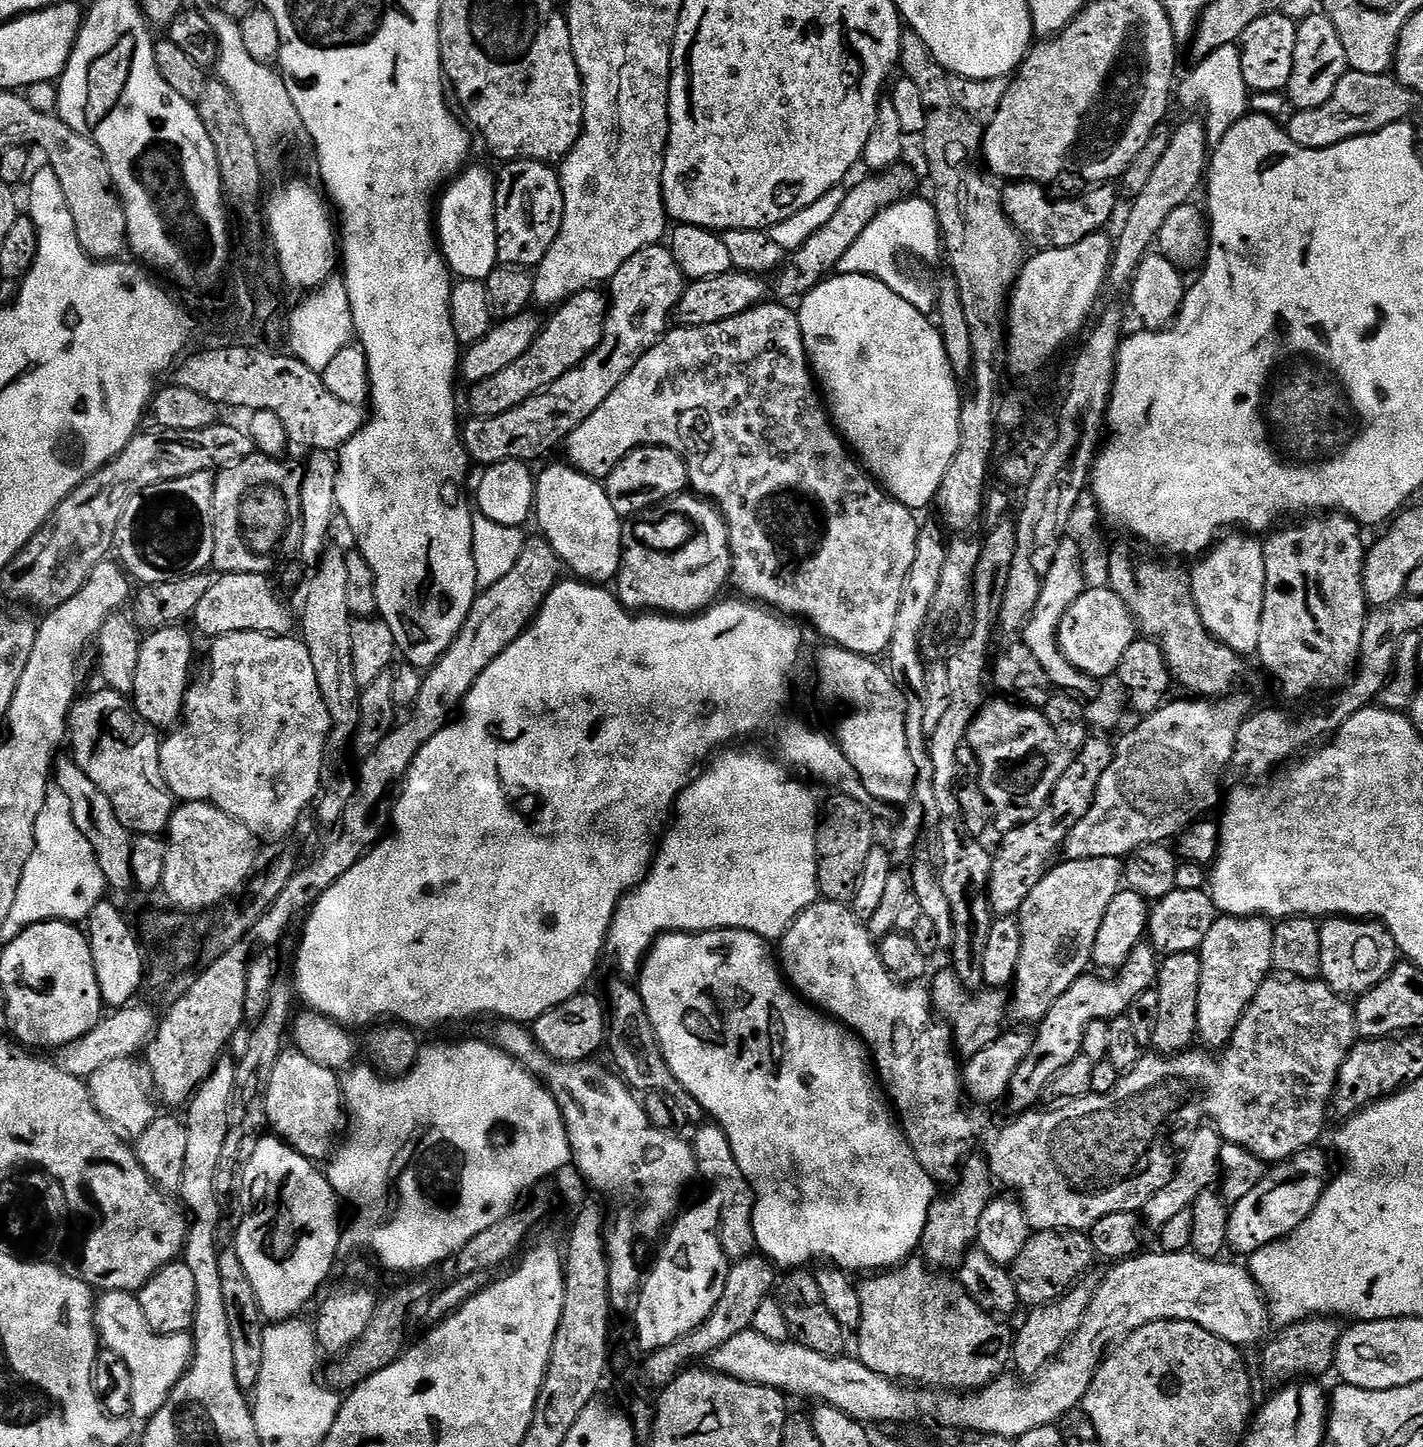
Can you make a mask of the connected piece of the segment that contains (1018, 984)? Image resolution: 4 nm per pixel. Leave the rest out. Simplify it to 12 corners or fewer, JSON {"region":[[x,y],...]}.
{"region":[[1114,857],[1049,867],[1018,913],[1010,1012],[1039,1022],[1087,973]]}

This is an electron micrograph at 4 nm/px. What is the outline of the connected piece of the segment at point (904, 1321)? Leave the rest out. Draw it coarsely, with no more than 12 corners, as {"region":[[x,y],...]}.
{"region":[[915,1259],[859,1281],[860,1363],[967,1394],[1013,1329]]}

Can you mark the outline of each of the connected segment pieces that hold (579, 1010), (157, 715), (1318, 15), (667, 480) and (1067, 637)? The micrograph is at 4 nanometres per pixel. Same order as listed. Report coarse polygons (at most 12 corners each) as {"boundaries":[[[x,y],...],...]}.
{"boundaries":[[[591,990],[531,1025],[536,1047],[562,1064],[606,1044],[606,1004]],[[160,628],[140,641],[136,713],[158,730],[184,714],[192,640]],[[1331,18],[1299,21],[1286,96],[1322,106],[1347,71]],[[636,448],[606,478],[628,518],[681,495],[688,462]],[[1089,587],[1060,619],[1060,649],[1087,676],[1117,671],[1138,625]]]}

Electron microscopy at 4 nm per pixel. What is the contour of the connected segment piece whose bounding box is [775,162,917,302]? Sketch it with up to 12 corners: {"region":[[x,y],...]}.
{"region":[[905,164],[848,188],[834,218],[779,269],[781,301],[835,269],[876,215],[915,190]]}

